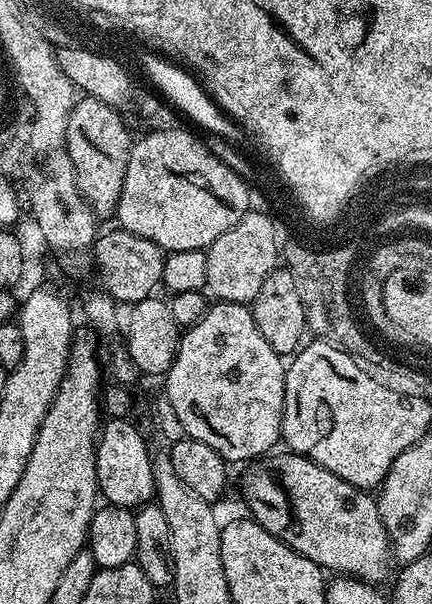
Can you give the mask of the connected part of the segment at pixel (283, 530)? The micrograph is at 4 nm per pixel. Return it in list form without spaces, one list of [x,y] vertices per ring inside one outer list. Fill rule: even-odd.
[[[271,455],[267,460],[259,458],[245,465],[242,492],[250,507],[249,515],[264,525],[273,536],[279,536],[285,544],[292,546],[292,550],[304,554],[304,558],[312,558],[312,562],[316,562],[324,570],[330,571],[331,568],[334,574],[360,577],[366,583],[381,585],[381,580],[390,572],[392,553],[384,522],[380,522],[377,499],[369,491],[344,482],[344,478],[332,474],[309,456],[285,455]]]

